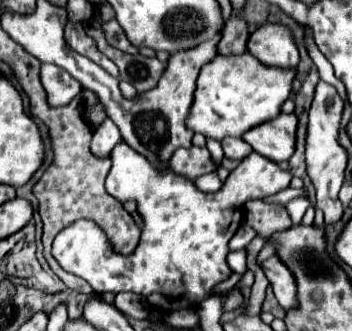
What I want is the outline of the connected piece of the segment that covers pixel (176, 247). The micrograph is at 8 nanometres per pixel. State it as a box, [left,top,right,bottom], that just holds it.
[53,141,289,313]

